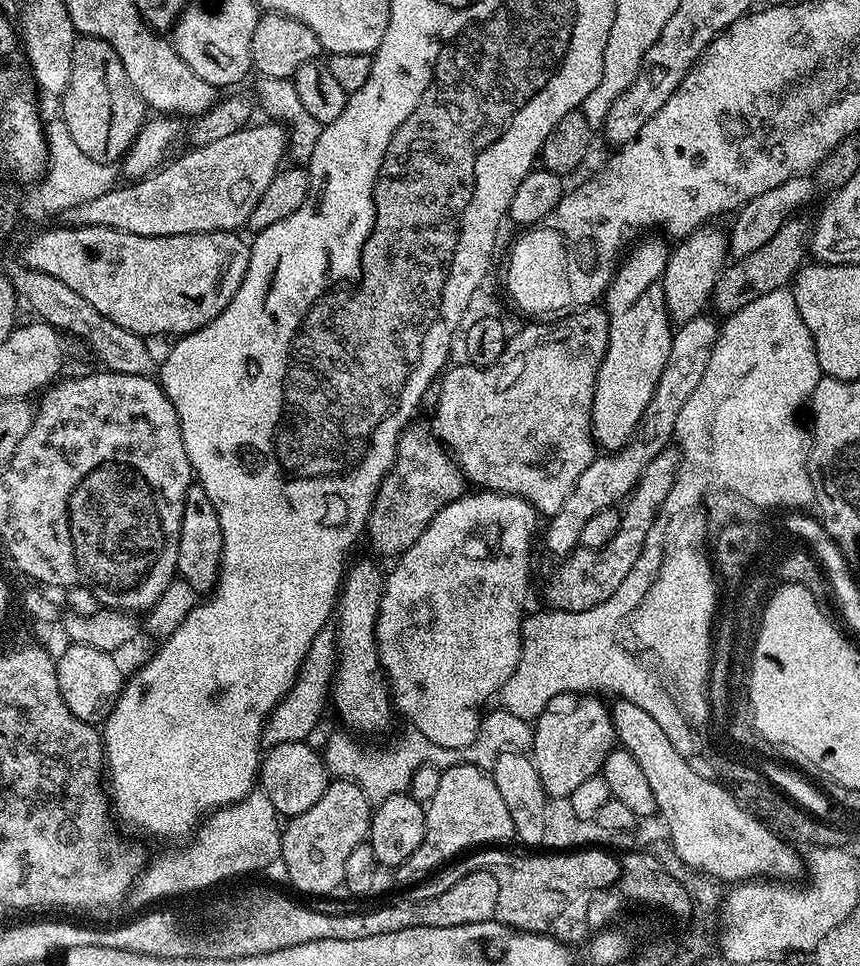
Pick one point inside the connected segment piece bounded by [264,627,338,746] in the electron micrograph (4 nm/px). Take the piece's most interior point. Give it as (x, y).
(298, 714)

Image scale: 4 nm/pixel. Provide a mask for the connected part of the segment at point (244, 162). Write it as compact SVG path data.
M259 122L253 123L247 128L238 130L234 134L230 134L227 138L218 138L218 142L210 142L206 146L201 148L190 148L188 152L175 159L173 157L168 163L165 163L160 169L157 169L151 176L145 176L143 178L133 181L130 186L117 186L107 191L106 194L102 194L99 198L94 198L88 202L82 202L79 206L72 206L70 210L66 210L60 214L61 223L65 227L81 228L82 226L106 226L107 228L122 230L124 233L139 234L142 237L166 237L177 236L182 233L206 233L206 232L229 232L237 231L247 223L250 214L254 210L254 206L257 205L259 198L262 198L262 194L266 192L266 187L270 186L270 182L276 177L276 174L280 170L283 162L286 158L288 150L288 133L283 124L279 122L264 122L268 124L259 124Z

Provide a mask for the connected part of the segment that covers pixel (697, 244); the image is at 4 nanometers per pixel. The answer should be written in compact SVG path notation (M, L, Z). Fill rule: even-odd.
M716 226L699 228L679 241L675 245L676 249L673 247L669 251L662 283L668 319L673 325L679 326L690 322L690 318L701 315L709 307L714 286L726 267L726 259L730 254L727 235L712 227Z

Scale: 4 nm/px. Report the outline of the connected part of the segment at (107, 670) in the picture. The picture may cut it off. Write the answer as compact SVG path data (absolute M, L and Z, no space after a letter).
M68 644L65 649L56 660L58 686L62 690L62 698L78 718L88 724L103 725L118 702L120 691L124 689L125 673L120 673L120 668L116 665L117 657L113 653L77 644Z

